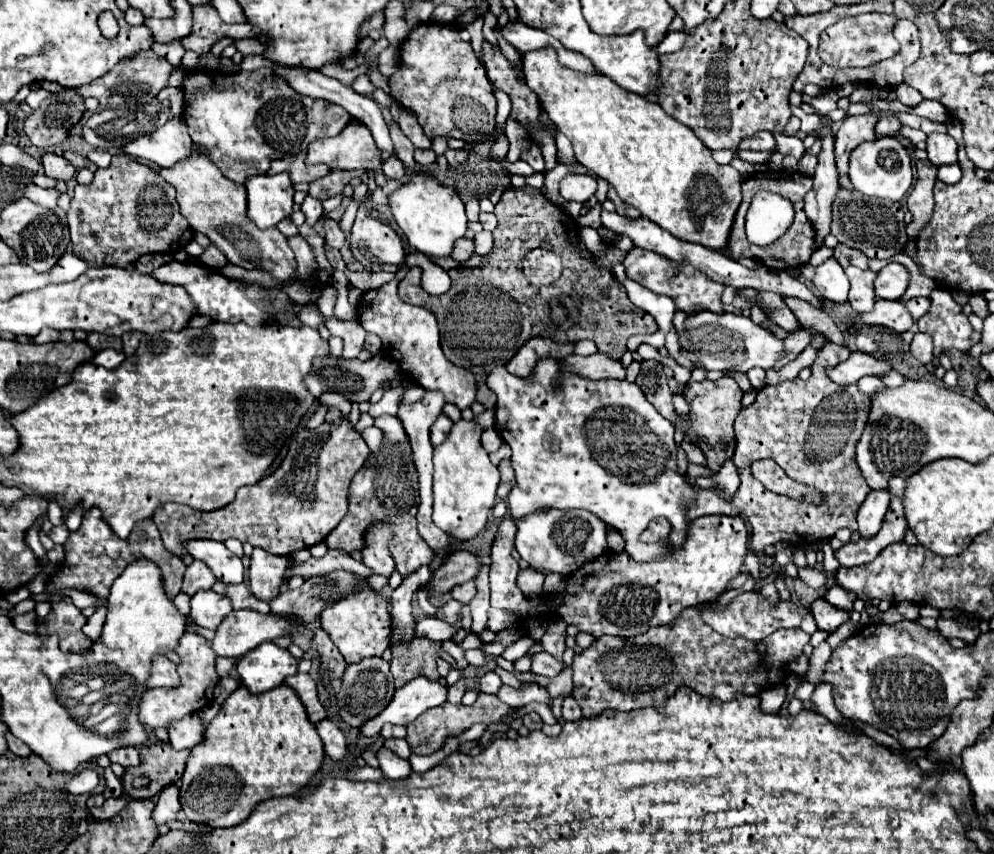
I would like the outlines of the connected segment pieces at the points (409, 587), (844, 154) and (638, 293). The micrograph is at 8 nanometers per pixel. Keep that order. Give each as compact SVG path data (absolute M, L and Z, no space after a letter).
M423 565L411 573L391 595L391 647L409 645L415 639L415 617L413 617L413 593L424 587L431 578L431 569Z
M849 115L841 129L835 133L835 163L837 163L837 173L847 173L849 169L849 153L859 147L865 141L875 139L875 123L877 117L873 115Z
M625 279L623 285L627 289L627 295L629 295L631 303L635 303L639 309L653 315L657 325L659 325L659 331L653 333L653 335L645 335L645 337L639 337L639 339L628 339L627 349L636 351L641 343L649 343L649 345L661 349L665 345L667 333L673 327L673 315L675 315L673 301L669 297L665 297L665 295L657 295L657 293L641 287L639 283L635 283L631 279Z

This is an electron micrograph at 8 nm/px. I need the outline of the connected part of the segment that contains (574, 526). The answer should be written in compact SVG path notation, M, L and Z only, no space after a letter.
M541 509L517 521L515 547L531 569L547 569L561 575L571 575L607 551L605 529L607 525L599 517L583 509Z

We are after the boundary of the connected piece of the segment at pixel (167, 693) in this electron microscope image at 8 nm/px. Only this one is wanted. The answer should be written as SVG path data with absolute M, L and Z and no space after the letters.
M185 633L181 637L181 643L177 647L177 653L181 657L181 663L177 665L178 674L181 675L181 687L177 689L147 689L139 703L139 721L149 727L167 727L171 721L183 719L189 713L195 713L199 709L205 709L213 703L213 689L219 681L219 675L215 671L215 651L211 647L211 641L207 641L201 635Z

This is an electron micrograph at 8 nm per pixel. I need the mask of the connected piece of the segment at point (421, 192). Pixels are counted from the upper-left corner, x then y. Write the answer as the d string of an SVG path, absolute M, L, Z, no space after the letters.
M421 173L391 193L389 205L409 245L427 257L451 257L455 241L467 231L465 205L459 195L451 187L443 187L435 179L423 177Z

